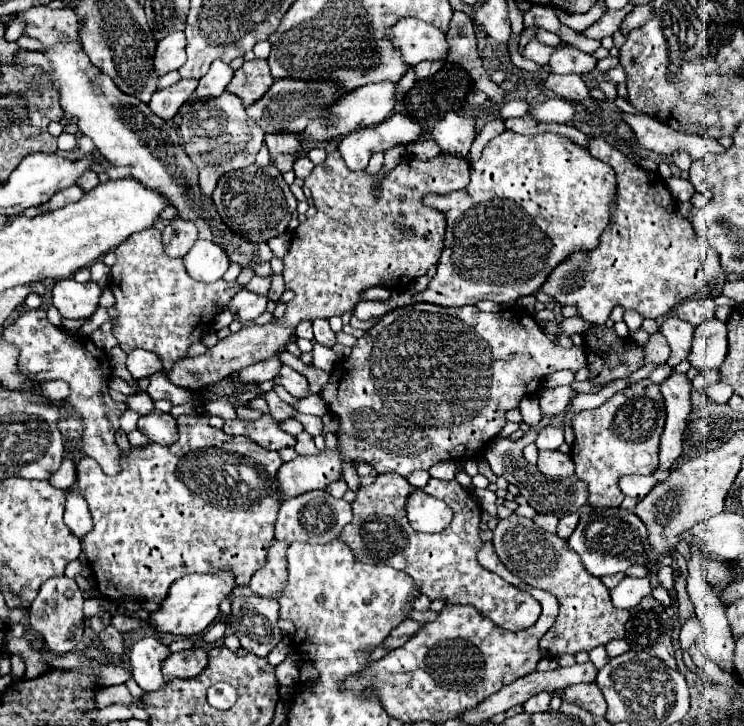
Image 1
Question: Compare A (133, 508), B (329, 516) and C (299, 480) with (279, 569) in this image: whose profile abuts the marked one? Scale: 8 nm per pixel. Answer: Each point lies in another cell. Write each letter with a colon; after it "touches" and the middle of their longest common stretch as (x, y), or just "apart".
A: touches (264, 565)
B: touches (281, 541)
C: apart

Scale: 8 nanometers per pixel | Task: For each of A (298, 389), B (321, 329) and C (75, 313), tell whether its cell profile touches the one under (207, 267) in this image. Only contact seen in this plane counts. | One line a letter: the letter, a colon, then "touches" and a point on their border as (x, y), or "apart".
A: apart
B: apart
C: apart

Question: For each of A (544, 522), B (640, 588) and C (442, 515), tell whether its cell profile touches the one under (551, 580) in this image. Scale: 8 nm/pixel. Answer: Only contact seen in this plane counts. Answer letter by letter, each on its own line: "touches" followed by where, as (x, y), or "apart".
A: touches (542, 527)
B: touches (614, 605)
C: apart

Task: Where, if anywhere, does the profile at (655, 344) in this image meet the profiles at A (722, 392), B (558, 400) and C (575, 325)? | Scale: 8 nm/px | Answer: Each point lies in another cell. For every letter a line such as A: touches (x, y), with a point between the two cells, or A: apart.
A: apart
B: apart
C: apart

